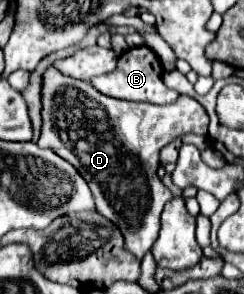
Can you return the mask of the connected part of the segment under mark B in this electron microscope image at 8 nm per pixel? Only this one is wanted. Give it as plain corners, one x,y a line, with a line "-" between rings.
132,47
126,53
122,53
118,57
118,65
112,73
108,75
100,75
94,77
90,81
102,95
114,97
114,99
126,99
126,101
146,101
146,103
154,103
154,105
166,105
176,101
178,93
168,89
162,83
162,63
156,57
156,53
148,47

